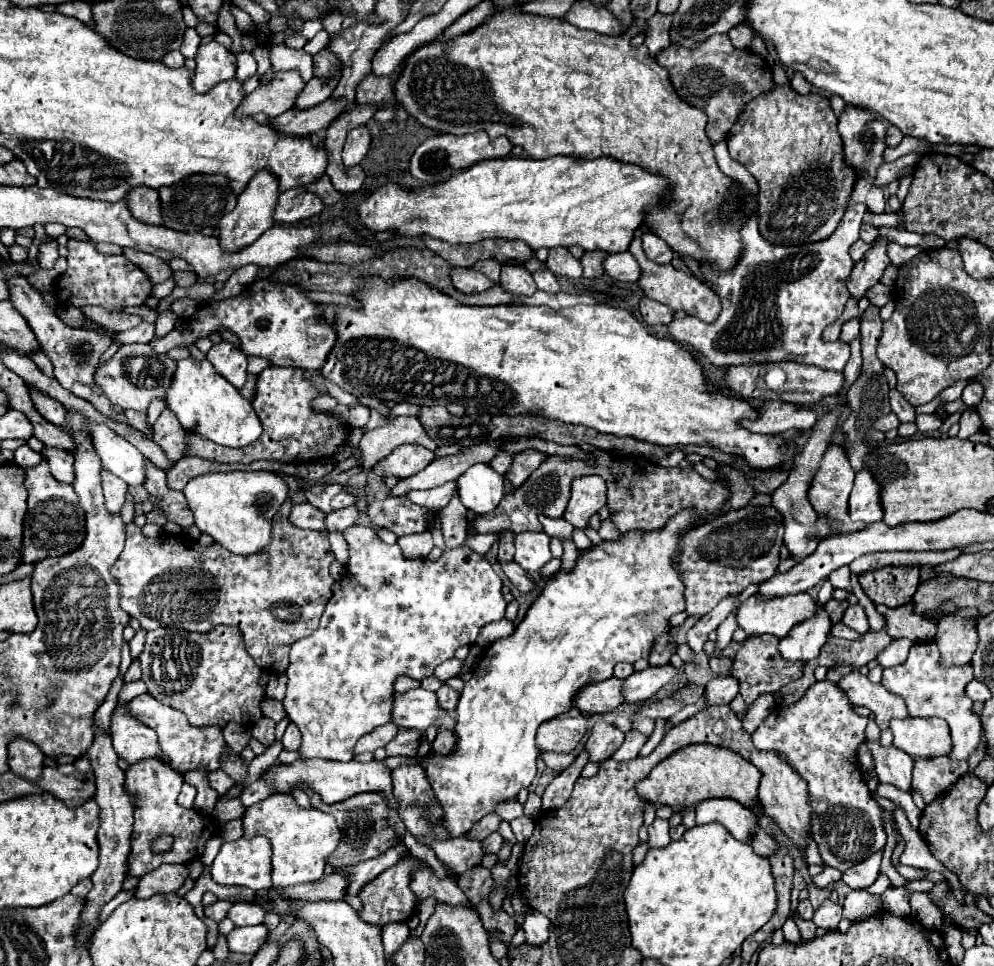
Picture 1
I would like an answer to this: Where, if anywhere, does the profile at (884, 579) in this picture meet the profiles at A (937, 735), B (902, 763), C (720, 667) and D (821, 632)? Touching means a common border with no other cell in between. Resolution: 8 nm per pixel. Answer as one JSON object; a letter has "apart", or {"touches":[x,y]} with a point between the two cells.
{"A":"apart","B":"apart","C":"apart","D":"apart"}

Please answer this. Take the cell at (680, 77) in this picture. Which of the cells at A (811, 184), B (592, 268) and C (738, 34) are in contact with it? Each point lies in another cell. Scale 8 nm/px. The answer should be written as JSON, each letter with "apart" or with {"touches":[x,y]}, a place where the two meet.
{"A":{"touches":[744,109]},"B":"apart","C":{"touches":[733,45]}}

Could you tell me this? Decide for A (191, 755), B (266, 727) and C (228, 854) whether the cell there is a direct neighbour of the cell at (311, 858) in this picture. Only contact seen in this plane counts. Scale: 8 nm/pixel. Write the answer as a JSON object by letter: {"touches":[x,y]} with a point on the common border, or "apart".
{"A":"apart","B":"apart","C":{"touches":[270,856]}}

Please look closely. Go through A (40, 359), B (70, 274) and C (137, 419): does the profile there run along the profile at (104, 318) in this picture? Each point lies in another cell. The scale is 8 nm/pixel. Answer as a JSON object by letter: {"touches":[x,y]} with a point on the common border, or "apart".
{"A":"apart","B":{"touches":[102,307]},"C":"apart"}

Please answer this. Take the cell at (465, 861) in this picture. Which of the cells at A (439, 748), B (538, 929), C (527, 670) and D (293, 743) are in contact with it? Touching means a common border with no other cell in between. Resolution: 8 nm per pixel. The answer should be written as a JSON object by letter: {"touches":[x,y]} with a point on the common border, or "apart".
{"A":"apart","B":"apart","C":{"touches":[458,836]},"D":"apart"}

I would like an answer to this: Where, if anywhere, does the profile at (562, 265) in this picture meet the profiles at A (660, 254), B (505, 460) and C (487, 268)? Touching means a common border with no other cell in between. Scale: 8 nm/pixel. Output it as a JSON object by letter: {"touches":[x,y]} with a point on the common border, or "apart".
{"A":"apart","B":"apart","C":"apart"}

